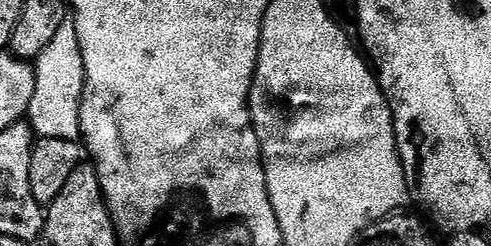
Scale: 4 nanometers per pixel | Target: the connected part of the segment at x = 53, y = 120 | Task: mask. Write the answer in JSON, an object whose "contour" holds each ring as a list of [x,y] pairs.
{"contour":[[[68,19],[56,31],[52,43],[44,47],[44,51],[36,59],[36,95],[32,95],[28,124],[39,138],[68,139],[78,141],[82,128],[80,127],[80,107],[82,92],[86,82],[84,59],[80,51],[80,39],[76,35],[73,20]]]}

